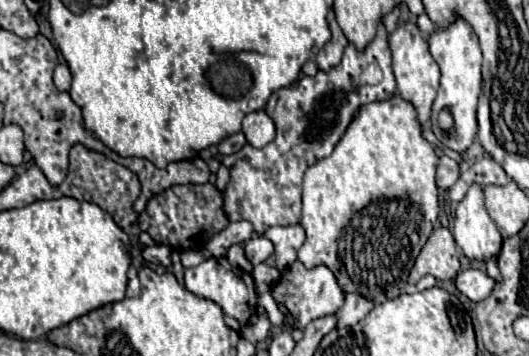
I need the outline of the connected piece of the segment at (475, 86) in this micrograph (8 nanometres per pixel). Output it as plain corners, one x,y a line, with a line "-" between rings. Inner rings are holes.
457,16
453,22
449,22
447,28
435,28
429,34
427,44
429,44
429,52
431,52
433,60
441,68
441,84
439,84
439,92
433,102
433,114
431,114
433,132
451,150
465,152
473,144
473,138
477,134
475,110
477,110
477,98
482,90
481,69
483,61
481,50
479,50
479,38
475,36
473,28
463,18
-
441,108
449,108
453,114
455,126
451,130
441,130
437,126
437,114

